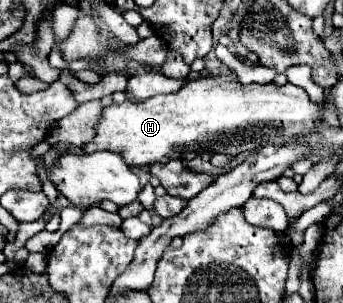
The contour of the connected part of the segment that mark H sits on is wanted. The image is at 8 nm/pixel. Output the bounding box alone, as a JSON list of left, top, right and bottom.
[83,77,325,167]

